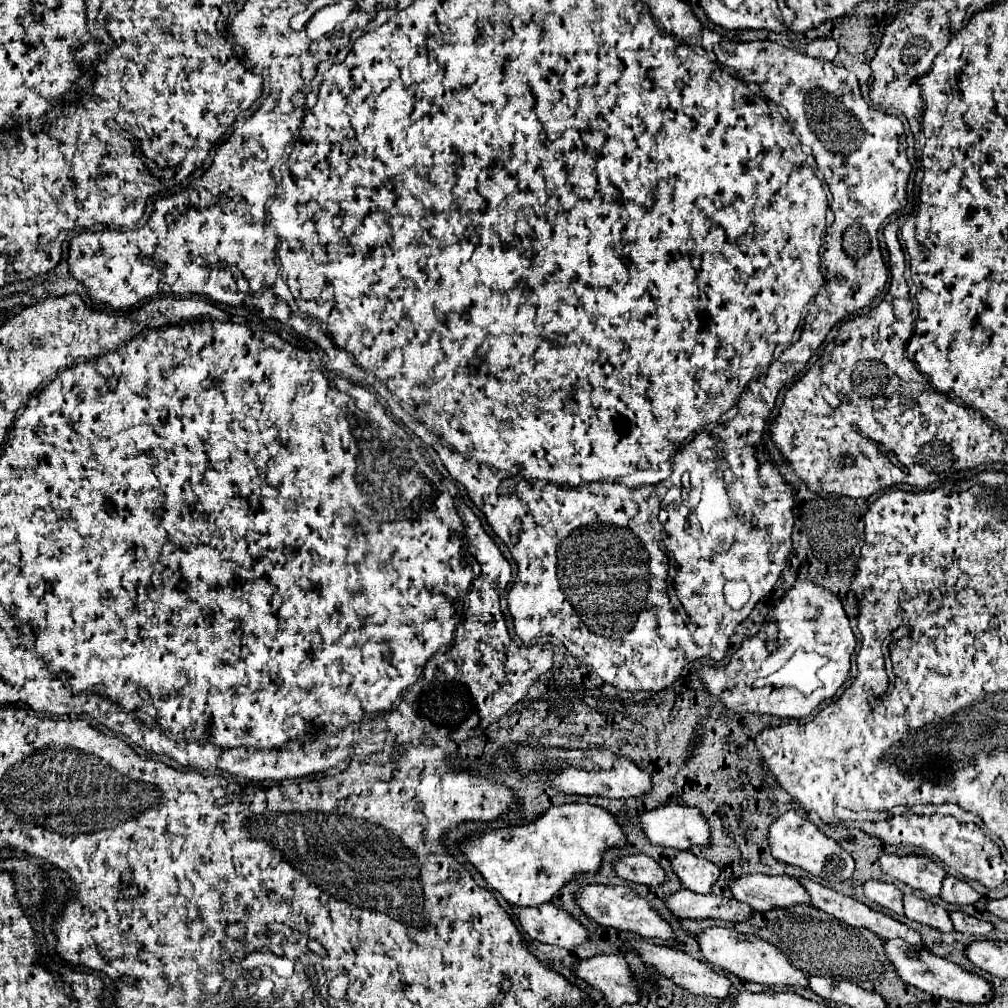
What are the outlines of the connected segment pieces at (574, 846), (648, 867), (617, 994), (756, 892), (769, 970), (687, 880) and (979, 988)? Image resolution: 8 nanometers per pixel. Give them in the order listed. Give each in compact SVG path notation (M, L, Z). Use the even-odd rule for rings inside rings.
M563 803L563 805L551 805L545 813L537 815L529 823L505 825L501 829L483 831L481 835L473 833L459 843L459 851L477 867L483 879L503 895L505 901L521 907L535 907L535 905L549 903L555 895L559 895L559 889L573 875L595 873L601 865L603 851L621 845L625 845L625 835L609 811L589 803Z
M643 853L615 859L613 869L615 869L617 877L635 881L635 883L643 883L643 885L659 885L665 879L663 869L651 857L647 857Z
M595 955L571 965L571 973L599 991L609 1007L621 1007L623 1003L639 1001L639 983L631 977L623 955Z
M739 875L727 883L727 891L755 911L769 911L773 907L789 907L795 903L809 905L805 889L793 877L779 875Z
M711 927L697 935L697 943L699 943L701 955L705 957L707 963L717 965L727 973L733 973L739 979L753 981L753 983L759 983L765 987L773 987L773 985L803 985L803 987L807 987L807 973L795 969L783 957L783 953L779 953L773 945L769 945L767 941L763 941L755 935L743 935L729 927Z
M679 851L671 861L671 869L681 885L693 893L709 893L719 877L719 867L715 863L695 857L691 851Z
M901 937L885 939L883 951L885 951L885 957L895 967L895 971L901 977L903 983L913 985L913 987L917 987L917 989L921 989L929 995L945 997L945 999L951 999L951 1001L961 1001L961 1003L967 1003L967 1005L981 1005L981 1003L991 1001L991 997L993 997L993 989L983 977L979 977L975 973L969 973L963 967L959 967L951 961L945 961L945 959L933 955L927 949L917 951L915 945L903 941Z

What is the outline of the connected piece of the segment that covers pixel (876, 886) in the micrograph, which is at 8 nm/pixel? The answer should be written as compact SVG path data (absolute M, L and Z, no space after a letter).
M867 881L863 885L863 893L869 901L879 903L881 907L889 909L895 915L903 915L903 893L893 883L883 881Z

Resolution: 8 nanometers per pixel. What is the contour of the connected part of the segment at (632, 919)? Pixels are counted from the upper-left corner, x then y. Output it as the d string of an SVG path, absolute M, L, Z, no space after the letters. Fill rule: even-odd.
M583 885L575 893L575 903L581 907L581 911L593 919L595 923L603 927L613 927L613 929L623 929L623 931L633 931L645 939L661 937L661 939L673 939L671 927L659 917L655 909L649 907L645 899L641 899L631 887L625 885Z

